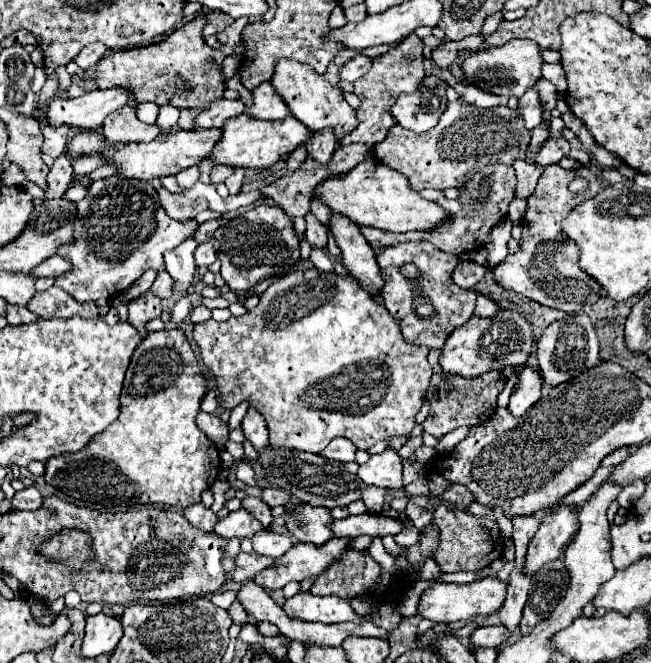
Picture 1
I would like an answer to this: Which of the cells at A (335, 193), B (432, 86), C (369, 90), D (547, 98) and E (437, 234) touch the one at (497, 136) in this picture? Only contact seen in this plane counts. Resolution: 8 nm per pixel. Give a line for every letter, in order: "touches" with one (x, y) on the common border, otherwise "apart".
A: touches (399, 173)
B: touches (424, 131)
C: touches (386, 135)
D: apart
E: touches (499, 161)

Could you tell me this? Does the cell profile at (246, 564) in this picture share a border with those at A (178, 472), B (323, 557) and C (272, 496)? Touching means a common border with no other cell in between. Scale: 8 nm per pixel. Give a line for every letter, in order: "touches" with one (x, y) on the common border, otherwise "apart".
A: apart
B: touches (264, 569)
C: apart

